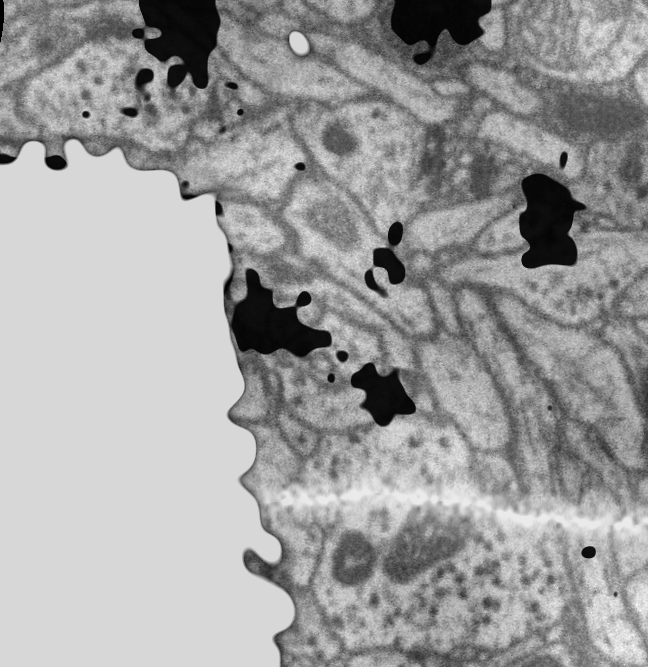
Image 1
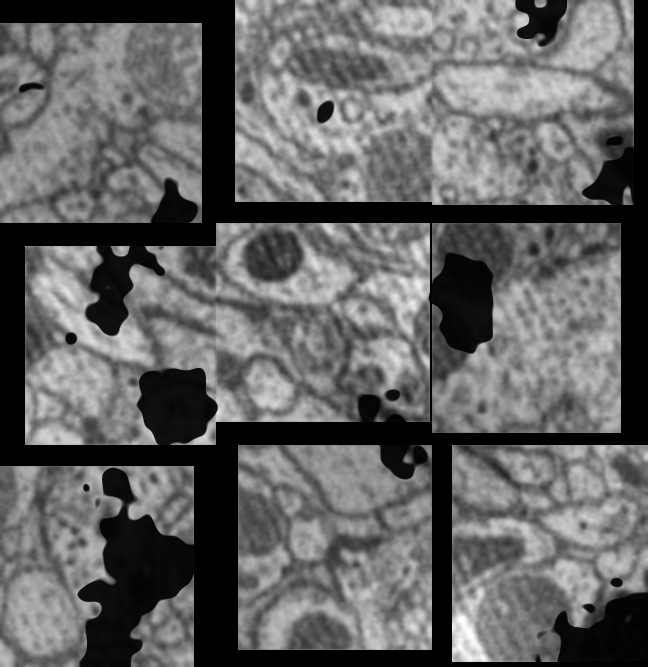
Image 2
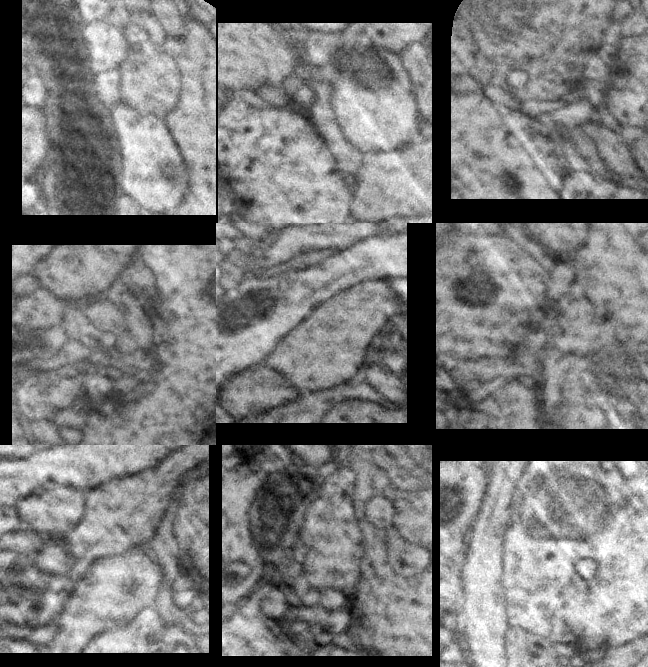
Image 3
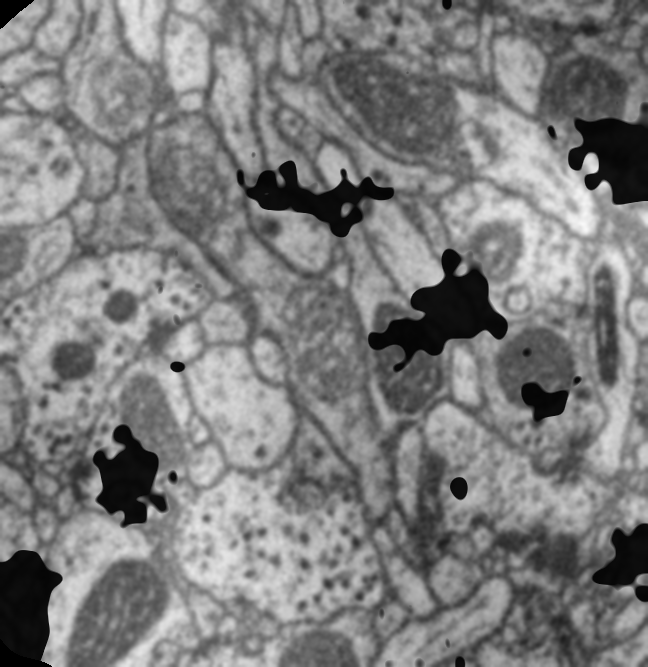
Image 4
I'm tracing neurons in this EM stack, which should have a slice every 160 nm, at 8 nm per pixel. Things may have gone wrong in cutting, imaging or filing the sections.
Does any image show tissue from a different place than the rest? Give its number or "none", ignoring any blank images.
none

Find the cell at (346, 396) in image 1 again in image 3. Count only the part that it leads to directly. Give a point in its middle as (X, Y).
(56, 511)

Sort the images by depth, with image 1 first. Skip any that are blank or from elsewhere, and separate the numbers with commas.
1, 4, 2, 3

